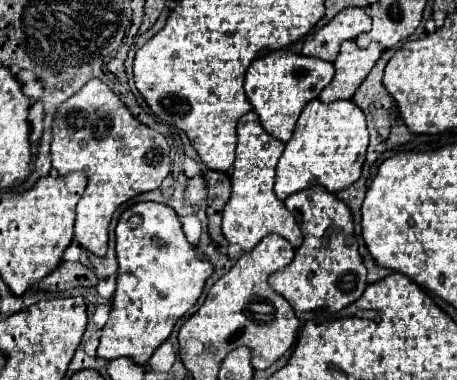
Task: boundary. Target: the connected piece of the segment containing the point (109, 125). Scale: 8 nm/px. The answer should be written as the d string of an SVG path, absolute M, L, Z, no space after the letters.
M91 79L81 87L81 91L77 91L73 97L69 97L55 113L51 163L59 175L69 175L73 171L81 171L89 177L87 189L77 203L75 241L83 249L103 257L107 253L107 239L109 239L107 231L109 231L109 221L111 221L115 209L139 193L157 189L163 183L163 179L169 175L169 143L161 133L141 125L127 111L123 101L101 79Z

